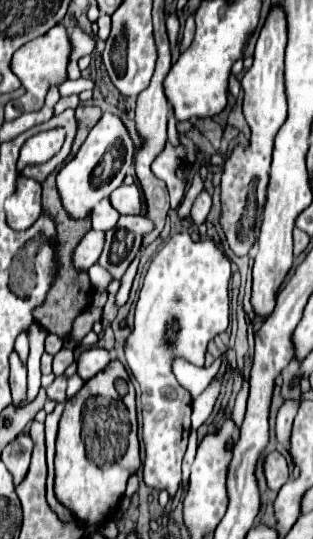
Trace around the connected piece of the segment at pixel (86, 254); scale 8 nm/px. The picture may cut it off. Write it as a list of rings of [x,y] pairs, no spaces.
[[[88,230],[72,252],[74,268],[82,272],[82,270],[88,270],[92,264],[96,264],[98,254],[102,252],[102,242],[104,242],[104,232]]]

